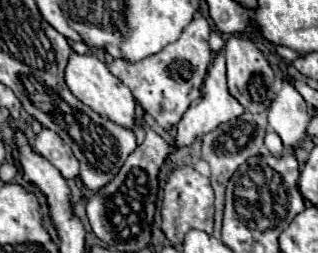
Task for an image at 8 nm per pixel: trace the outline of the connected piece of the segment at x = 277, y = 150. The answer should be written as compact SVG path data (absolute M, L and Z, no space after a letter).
M266 134L264 142L266 142L266 148L268 148L270 154L282 154L284 144L282 144L282 140L280 140L278 134Z

